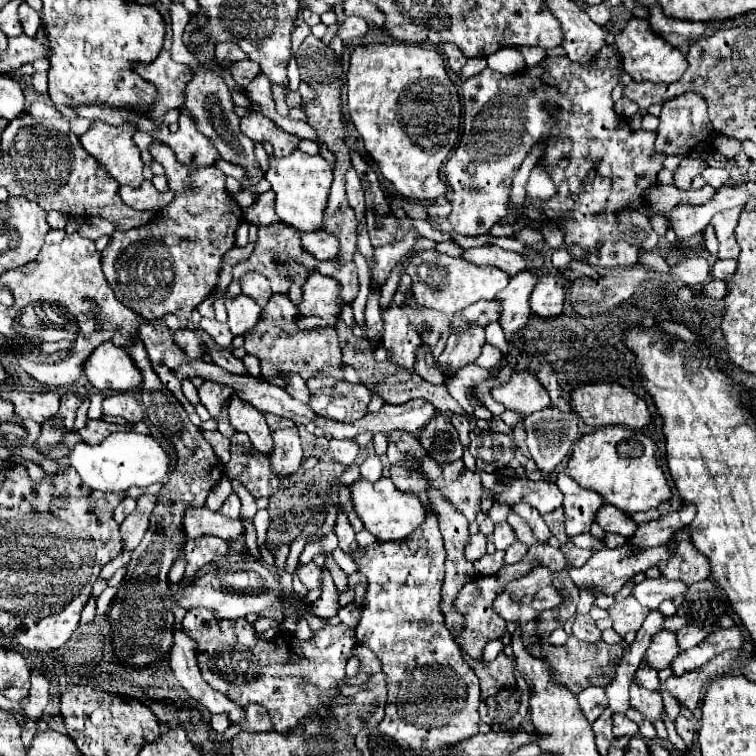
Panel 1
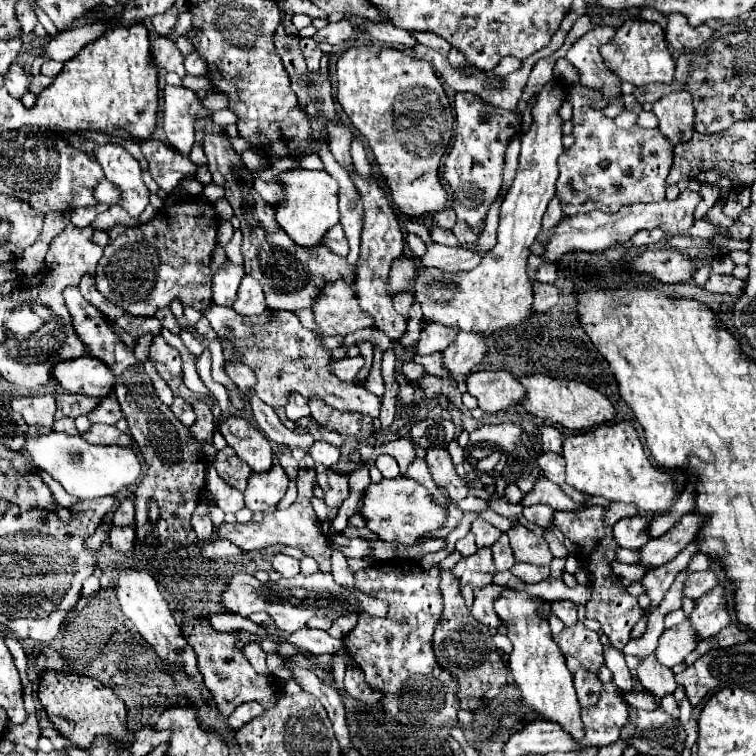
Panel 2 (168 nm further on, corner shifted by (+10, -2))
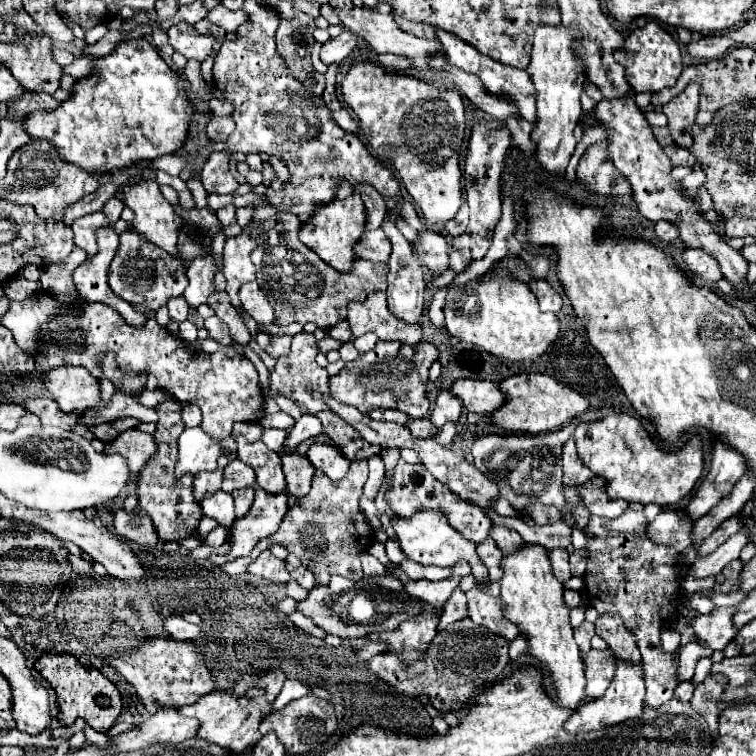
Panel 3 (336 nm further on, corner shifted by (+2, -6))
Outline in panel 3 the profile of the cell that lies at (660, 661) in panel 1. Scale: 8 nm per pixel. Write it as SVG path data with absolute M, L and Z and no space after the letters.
M715 607L711 613L699 615L691 623L691 627L697 633L697 639L705 641L713 651L729 645L739 633L739 629L733 623L735 611L737 607Z

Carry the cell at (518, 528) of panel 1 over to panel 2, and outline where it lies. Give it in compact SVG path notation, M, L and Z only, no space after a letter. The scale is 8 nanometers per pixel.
M521 523L511 525L511 529L507 531L507 535L509 535L511 549L513 549L517 561L533 563L533 565L549 565L549 561L553 559L553 555L549 551L549 545L543 539L537 539Z

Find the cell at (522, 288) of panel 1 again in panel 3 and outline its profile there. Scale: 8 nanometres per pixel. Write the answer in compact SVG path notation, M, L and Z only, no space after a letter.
M441 391L435 405L433 405L433 413L431 413L431 423L439 425L439 429L449 423L449 421L457 421L461 417L461 403L457 403L457 399L453 399L449 395L449 391Z

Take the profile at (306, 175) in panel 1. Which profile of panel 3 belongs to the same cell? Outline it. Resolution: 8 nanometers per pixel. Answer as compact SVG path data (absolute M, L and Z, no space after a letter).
M357 193L351 195L352 202L334 201L325 207L319 207L313 215L311 221L303 225L301 229L301 243L307 245L311 251L315 251L327 265L341 273L349 273L353 269L353 263L357 261L355 255L355 245L367 231L367 213L363 207L363 201L359 199Z

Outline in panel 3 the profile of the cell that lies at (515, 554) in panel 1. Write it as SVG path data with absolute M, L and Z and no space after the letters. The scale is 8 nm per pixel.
M495 525L491 527L489 531L489 537L499 545L499 549L503 553L509 553L509 551L515 551L519 545L521 545L521 535L515 531L515 529L509 529L505 525Z

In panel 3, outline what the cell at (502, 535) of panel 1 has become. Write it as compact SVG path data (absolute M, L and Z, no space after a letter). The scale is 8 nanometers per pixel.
M399 459L399 463L393 469L393 475L389 479L391 489L387 491L385 499L389 503L389 511L395 517L411 517L421 509L437 509L441 511L449 525L459 531L465 539L473 541L473 543L481 543L489 537L489 527L491 527L491 519L485 515L485 511L469 501L463 501L457 493L453 493L447 485L443 485L441 481L437 481L423 465L409 465L403 459Z

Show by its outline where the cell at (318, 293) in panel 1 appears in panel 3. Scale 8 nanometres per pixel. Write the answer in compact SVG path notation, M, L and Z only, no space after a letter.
M383 291L369 295L365 303L349 303L349 317L347 317L351 331L355 337L365 333L375 333L383 341L401 341L401 343L419 343L423 333L423 323L407 323L397 319L389 307Z

